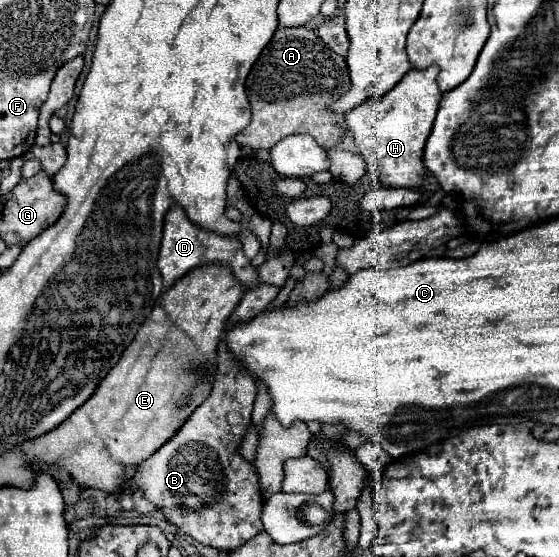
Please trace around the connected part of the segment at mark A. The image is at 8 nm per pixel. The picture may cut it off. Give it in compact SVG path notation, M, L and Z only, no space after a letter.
M277 28L247 78L247 96L253 118L237 142L253 152L271 148L291 134L309 134L325 150L337 146L349 132L343 114L333 114L329 106L351 86L349 68L343 56L335 54L313 30Z

